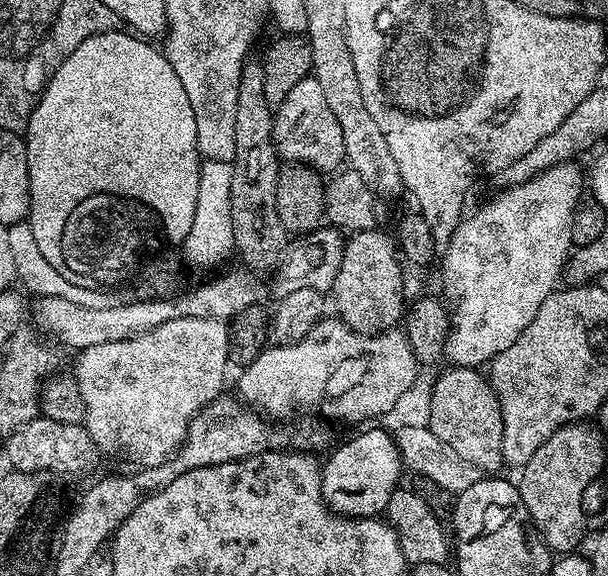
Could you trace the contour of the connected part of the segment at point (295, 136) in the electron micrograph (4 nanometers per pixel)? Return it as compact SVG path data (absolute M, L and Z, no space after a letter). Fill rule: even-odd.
M313 74L296 82L288 98L284 98L284 102L274 112L274 149L283 161L307 164L319 174L333 173L343 167L346 158L344 133L320 91L320 82L316 82Z

